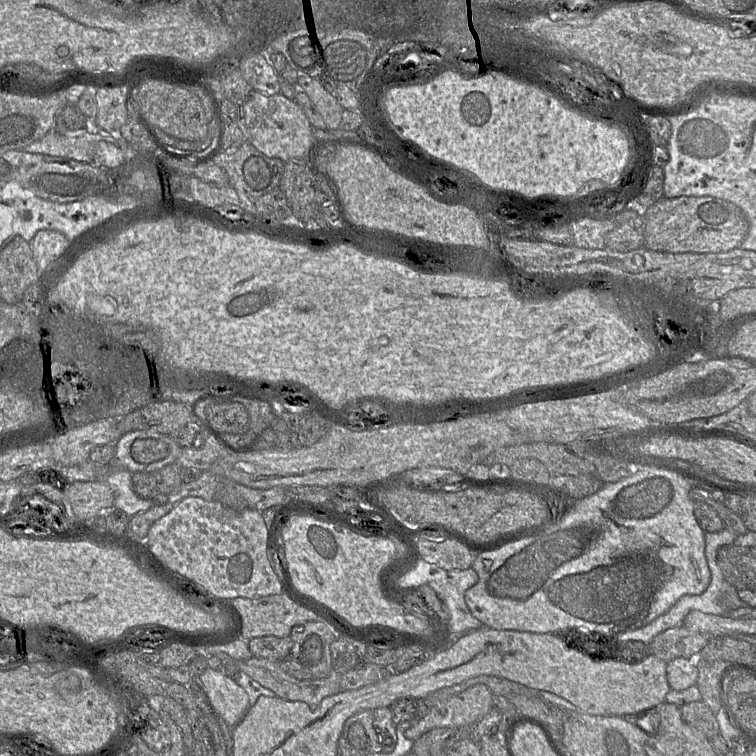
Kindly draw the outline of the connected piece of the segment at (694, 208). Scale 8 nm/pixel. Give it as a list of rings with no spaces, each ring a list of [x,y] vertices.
[[[711,196],[662,198],[643,211],[644,246],[669,253],[720,253],[740,248],[749,230],[743,211],[735,204]]]

